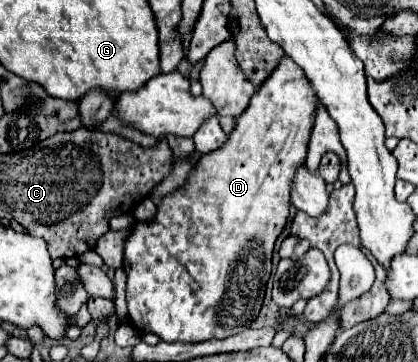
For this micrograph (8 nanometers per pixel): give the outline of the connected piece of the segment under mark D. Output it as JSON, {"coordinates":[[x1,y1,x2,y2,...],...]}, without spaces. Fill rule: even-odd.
{"coordinates":[[287,57,281,59,279,67,271,73,271,77,261,85,261,89,253,95,249,107,239,115,237,119,237,125,229,137,229,141,209,153,209,155,203,155,195,167,195,173,191,173,189,181,185,183,183,189,167,195,163,199,163,203,159,205,157,209,157,217,153,223,143,223,139,221,133,229,133,233,129,235,127,243,125,243,125,259,123,259,123,271,127,273,127,307,129,307,129,321,131,325,139,331,139,333,155,333,161,341,169,341,169,343,175,343,175,341,183,341,183,343,203,343,203,341,209,341,209,339,223,339,223,337,229,337,229,335,235,335,239,333,241,329,247,329,251,327,251,323,257,319,259,311,261,311,261,305,263,305,263,297,265,297,265,283,271,275,271,253,273,253,273,245,275,245,275,239,277,235,281,233,287,217,289,217,289,185,291,185,291,179,293,179,293,173,295,169,305,161,305,155,307,155,307,141,309,141,309,135,311,135,311,127,313,127,313,113,315,113,315,103,317,103,317,97,315,97,315,91,311,89,309,81,305,79,303,75,303,69,293,63,293,61,287,61],[247,253,255,253,255,259,257,261,245,261,247,259],[181,269,187,271,189,277,181,277]]}

